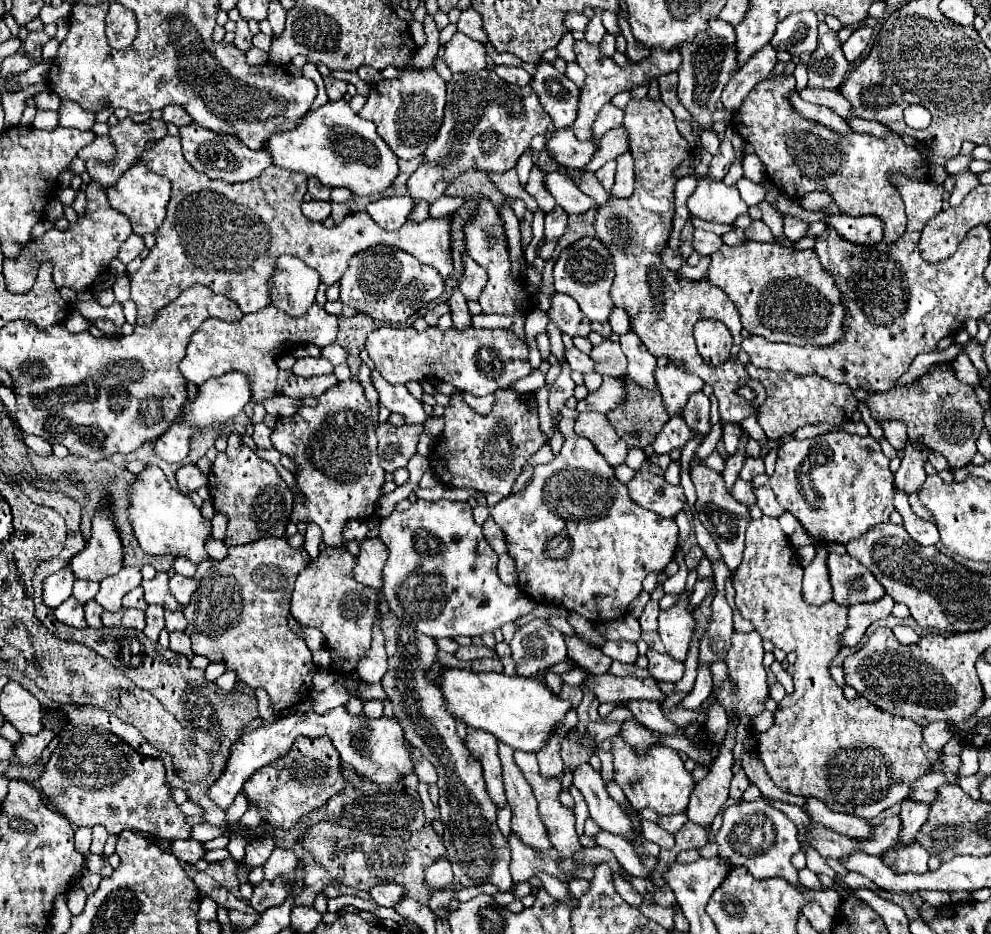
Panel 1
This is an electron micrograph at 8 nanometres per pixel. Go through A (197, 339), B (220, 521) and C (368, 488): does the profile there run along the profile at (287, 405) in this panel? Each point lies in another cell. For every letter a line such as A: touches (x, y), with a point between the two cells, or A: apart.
A: touches (267, 398)
B: apart
C: touches (292, 415)

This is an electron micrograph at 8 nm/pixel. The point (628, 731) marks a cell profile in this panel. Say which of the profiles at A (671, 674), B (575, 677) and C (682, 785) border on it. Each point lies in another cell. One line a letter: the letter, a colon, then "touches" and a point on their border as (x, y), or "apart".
A: apart
B: apart
C: touches (633, 748)

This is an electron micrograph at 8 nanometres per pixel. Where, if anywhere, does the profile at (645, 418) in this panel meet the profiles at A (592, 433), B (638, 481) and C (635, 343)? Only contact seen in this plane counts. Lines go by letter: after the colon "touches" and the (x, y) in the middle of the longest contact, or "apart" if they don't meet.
A: touches (617, 432)
B: apart
C: touches (638, 385)

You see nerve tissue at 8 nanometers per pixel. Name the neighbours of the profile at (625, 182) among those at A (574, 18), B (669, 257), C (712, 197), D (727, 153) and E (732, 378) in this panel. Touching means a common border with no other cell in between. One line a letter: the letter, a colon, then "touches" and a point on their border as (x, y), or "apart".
A: apart
B: apart
C: apart
D: apart
E: touches (633, 178)

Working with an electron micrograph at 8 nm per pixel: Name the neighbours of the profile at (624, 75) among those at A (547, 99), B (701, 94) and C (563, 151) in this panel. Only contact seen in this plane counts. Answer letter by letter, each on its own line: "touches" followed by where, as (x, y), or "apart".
A: touches (578, 107)
B: touches (681, 58)
C: touches (578, 138)

